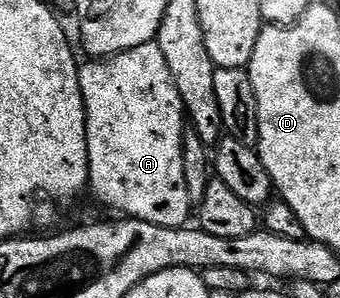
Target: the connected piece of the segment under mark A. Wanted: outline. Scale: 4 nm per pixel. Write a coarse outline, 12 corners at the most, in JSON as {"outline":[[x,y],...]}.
{"outline":[[157,41],[80,67],[88,189],[182,228],[187,119]]}

